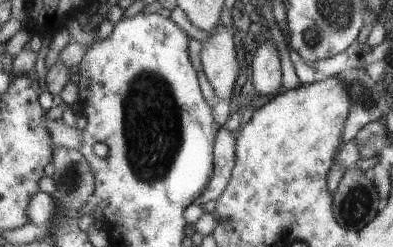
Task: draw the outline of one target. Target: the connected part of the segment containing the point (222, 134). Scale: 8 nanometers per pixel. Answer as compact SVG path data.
M220 127L215 145L214 177L201 196L195 198L195 205L215 201L225 191L235 165L235 144L236 135Z

